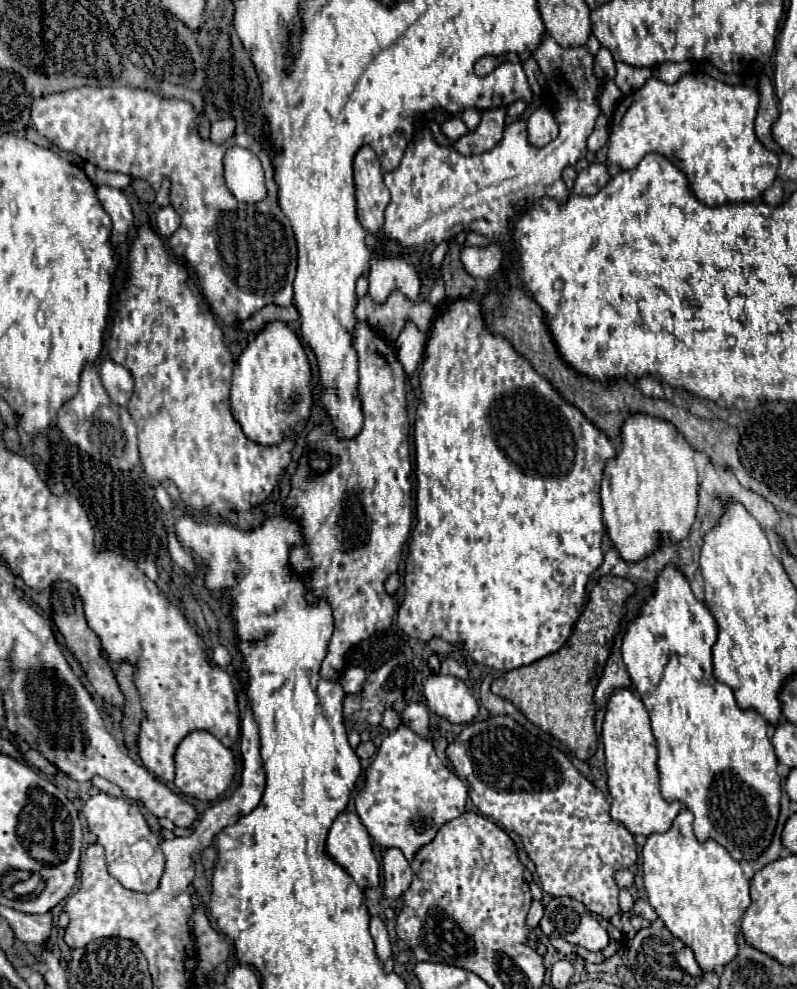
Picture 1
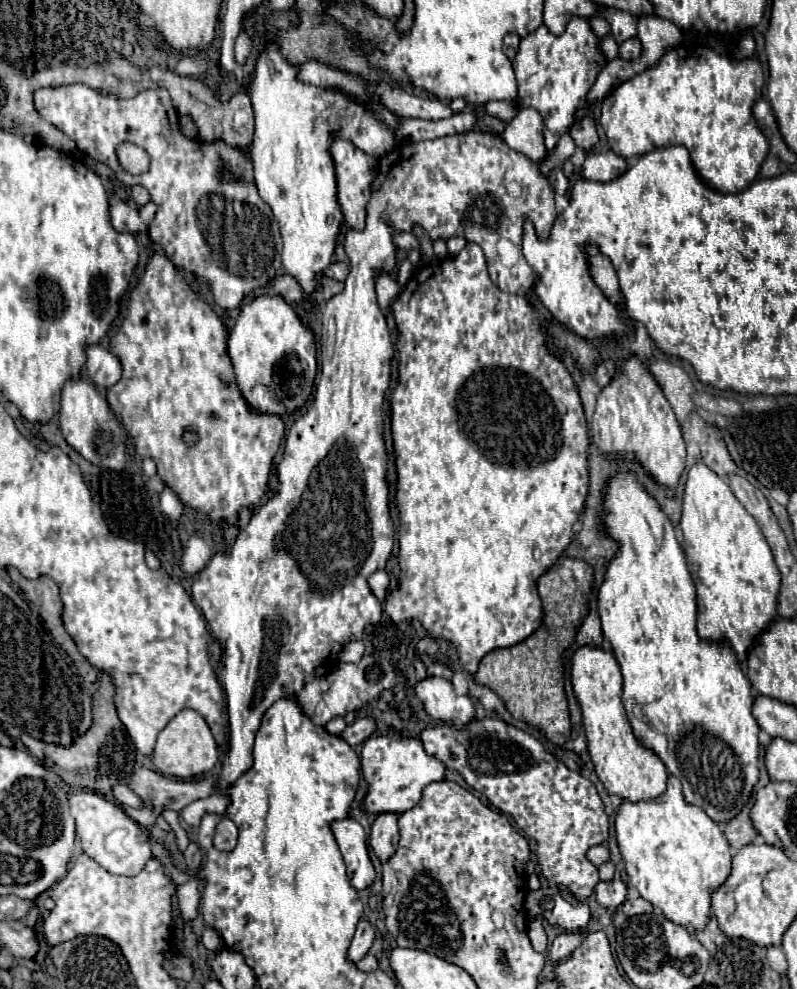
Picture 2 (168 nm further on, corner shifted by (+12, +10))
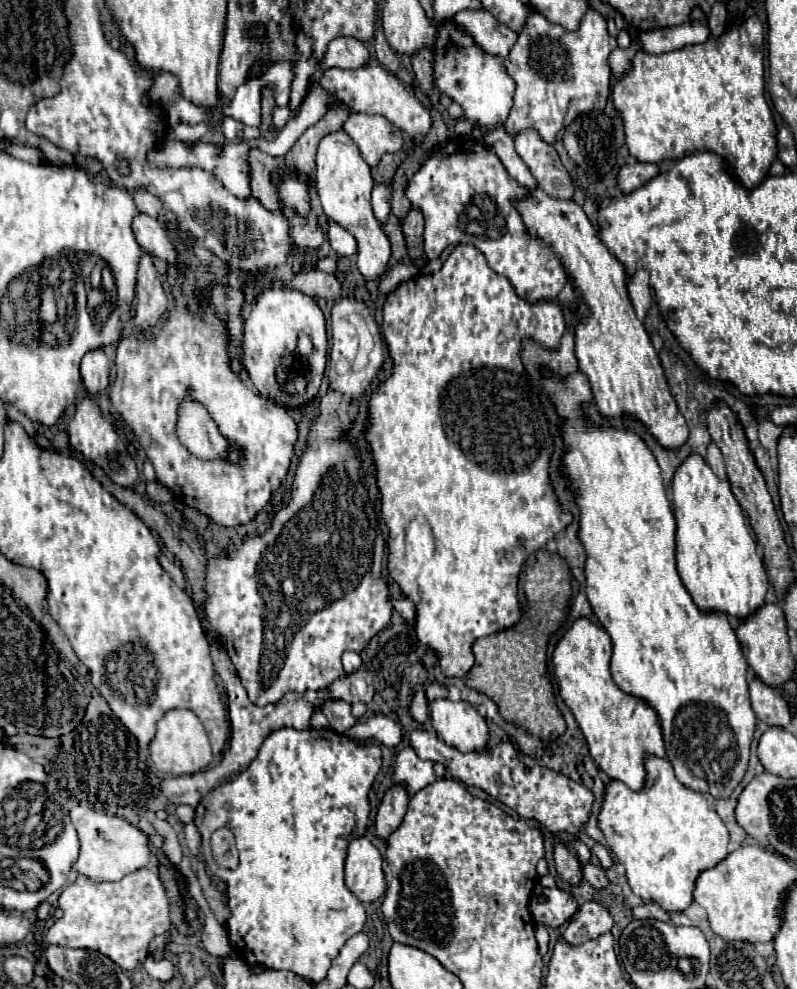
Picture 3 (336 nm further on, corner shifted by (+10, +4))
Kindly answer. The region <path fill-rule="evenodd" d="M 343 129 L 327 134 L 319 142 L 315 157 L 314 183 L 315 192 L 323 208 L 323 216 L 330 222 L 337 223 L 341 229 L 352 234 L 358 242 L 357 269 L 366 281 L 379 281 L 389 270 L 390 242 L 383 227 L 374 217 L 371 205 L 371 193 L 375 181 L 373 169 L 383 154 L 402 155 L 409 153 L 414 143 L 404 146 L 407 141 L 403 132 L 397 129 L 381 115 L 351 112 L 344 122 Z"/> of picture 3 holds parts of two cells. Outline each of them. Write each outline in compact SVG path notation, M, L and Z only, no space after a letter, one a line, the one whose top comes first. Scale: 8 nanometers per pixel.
M351 112L343 125L344 132L356 142L364 161L372 169L378 165L383 154L398 155L398 150L402 150L404 155L415 147L414 143L404 146L404 140L407 141L405 133L398 132L381 115Z
M344 129L327 134L319 142L315 157L315 192L323 208L323 216L337 223L341 229L352 234L358 242L357 269L366 281L379 281L389 270L390 242L383 227L374 217L371 205L371 193L375 181L373 169L364 161L356 142L344 132Z

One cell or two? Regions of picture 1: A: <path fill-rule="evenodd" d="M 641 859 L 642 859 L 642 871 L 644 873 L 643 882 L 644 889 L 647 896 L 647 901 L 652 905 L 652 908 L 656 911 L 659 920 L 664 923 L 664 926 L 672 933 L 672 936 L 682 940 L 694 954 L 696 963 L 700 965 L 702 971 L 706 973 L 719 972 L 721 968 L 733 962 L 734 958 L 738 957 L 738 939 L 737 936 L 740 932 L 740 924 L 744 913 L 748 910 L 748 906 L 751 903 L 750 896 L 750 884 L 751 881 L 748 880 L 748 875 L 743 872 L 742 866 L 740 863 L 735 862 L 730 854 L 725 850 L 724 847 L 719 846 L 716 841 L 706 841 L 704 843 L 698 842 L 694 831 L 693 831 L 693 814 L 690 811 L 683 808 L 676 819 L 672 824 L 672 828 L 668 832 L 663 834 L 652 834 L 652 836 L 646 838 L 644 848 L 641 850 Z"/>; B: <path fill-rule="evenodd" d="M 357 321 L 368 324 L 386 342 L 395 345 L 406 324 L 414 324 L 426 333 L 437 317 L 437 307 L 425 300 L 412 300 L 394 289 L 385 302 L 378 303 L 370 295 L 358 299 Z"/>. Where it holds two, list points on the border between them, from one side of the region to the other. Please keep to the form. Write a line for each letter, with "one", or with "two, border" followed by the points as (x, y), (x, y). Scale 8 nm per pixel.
A: one
B: one

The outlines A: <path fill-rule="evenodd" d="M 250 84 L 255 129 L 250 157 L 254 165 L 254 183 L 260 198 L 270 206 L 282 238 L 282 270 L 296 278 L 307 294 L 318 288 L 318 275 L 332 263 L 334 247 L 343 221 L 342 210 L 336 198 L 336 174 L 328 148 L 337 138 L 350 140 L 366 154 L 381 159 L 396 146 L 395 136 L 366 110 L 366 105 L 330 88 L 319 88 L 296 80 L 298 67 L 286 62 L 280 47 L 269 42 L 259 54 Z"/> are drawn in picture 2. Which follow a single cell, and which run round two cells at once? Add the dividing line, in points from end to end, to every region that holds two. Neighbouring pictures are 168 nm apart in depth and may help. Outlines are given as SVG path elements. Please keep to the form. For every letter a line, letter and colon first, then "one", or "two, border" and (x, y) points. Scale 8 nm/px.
A: one

